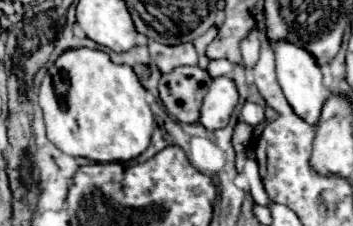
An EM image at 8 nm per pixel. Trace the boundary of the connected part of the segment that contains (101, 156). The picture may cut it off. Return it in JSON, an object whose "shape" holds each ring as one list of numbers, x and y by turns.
{"shape":[[78,48,78,50,66,50,50,68,48,68,48,74,46,78,42,80,42,86,40,86,40,106,44,110,44,122,46,122,46,132,48,132,48,140,52,144,56,144,64,154,68,156,82,156,82,158,88,158,92,162,128,162,128,160,134,160,138,158,150,144,150,136,152,136,152,130,154,130,154,116,152,116,152,110,146,102,146,90,144,86,138,82,136,74,132,72,130,66,118,66,114,64,106,52,102,50,90,50,90,48]]}

